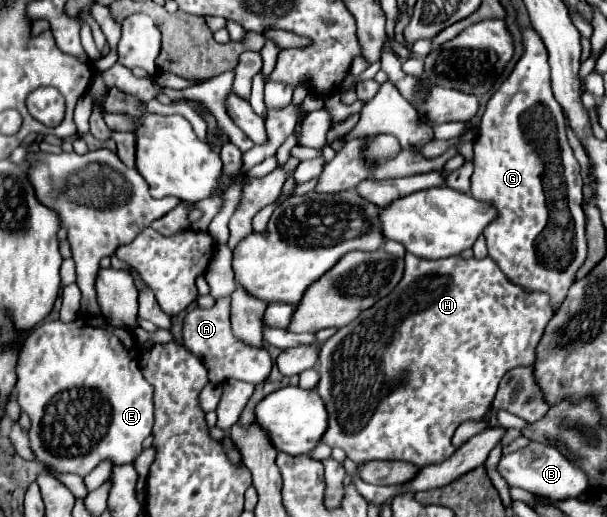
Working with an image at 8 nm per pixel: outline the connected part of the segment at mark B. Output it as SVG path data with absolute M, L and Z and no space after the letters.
M530 443L524 449L518 449L514 453L502 455L496 471L502 475L502 479L510 487L522 487L526 491L534 491L538 495L546 495L550 499L570 499L580 497L584 491L588 491L588 477L584 471L574 467L562 453L558 453L554 447L546 447L540 443Z

